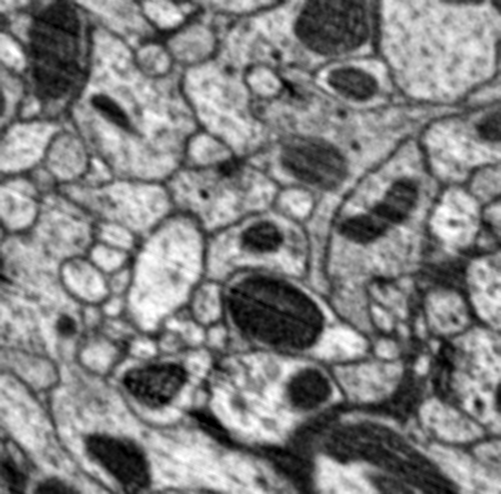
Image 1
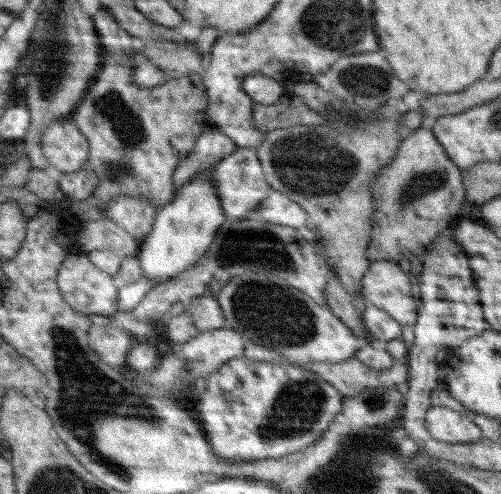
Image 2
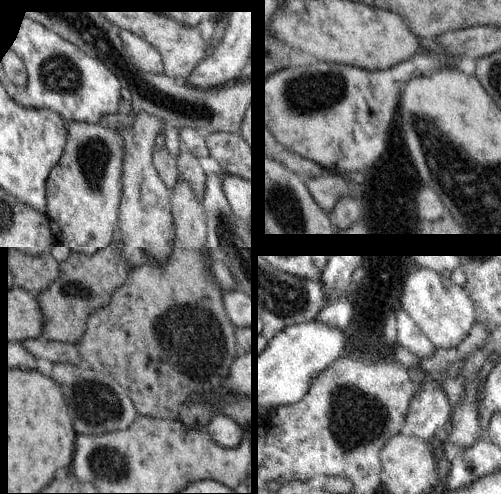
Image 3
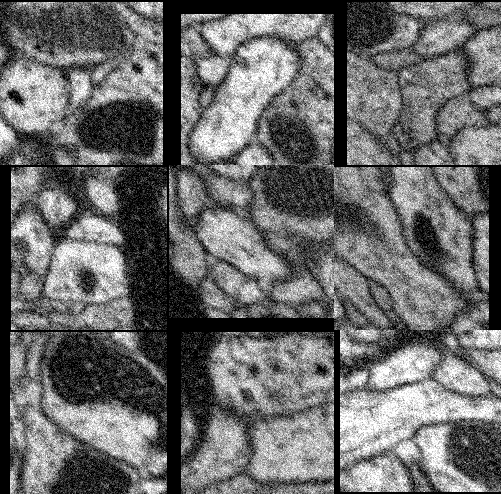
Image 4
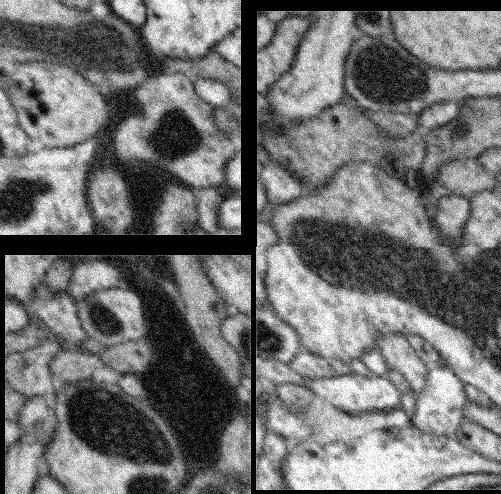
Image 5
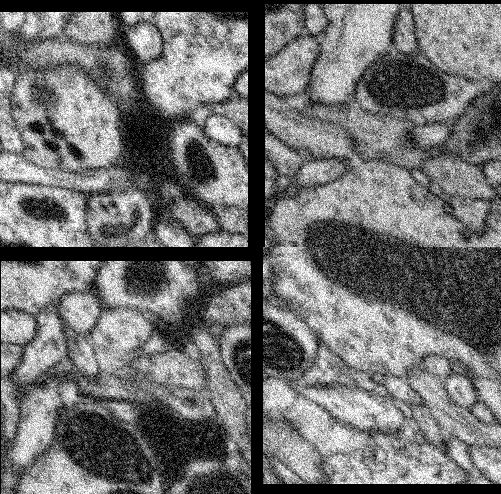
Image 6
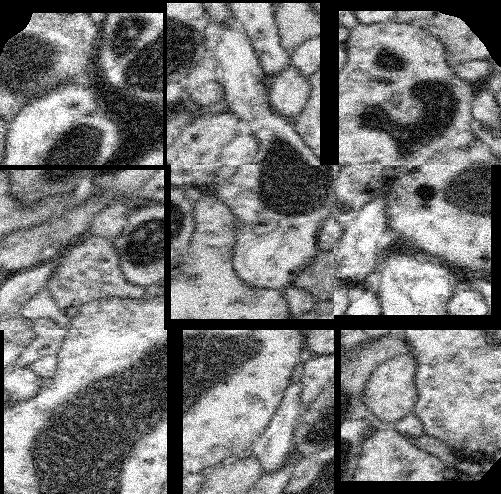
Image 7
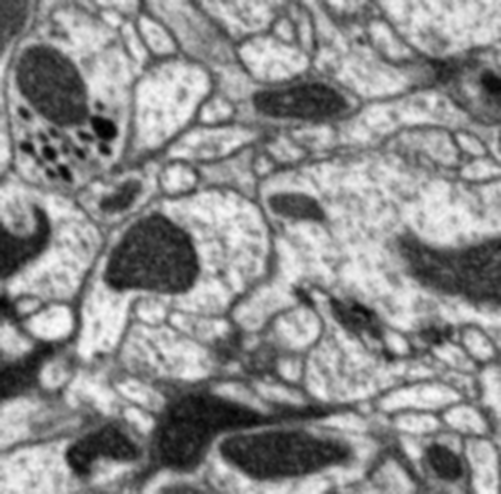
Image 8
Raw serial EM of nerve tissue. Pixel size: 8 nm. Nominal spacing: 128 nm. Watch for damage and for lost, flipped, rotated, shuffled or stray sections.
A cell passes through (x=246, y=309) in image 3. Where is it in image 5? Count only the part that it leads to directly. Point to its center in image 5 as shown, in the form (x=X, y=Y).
(x=233, y=213)

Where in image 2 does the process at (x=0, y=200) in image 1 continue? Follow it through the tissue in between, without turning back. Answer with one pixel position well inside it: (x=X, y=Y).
(x=7, y=228)

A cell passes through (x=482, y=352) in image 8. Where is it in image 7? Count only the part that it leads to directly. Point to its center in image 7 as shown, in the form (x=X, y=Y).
(x=18, y=384)

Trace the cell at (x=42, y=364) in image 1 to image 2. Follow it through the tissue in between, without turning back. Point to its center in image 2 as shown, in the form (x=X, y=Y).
(x=5, y=370)

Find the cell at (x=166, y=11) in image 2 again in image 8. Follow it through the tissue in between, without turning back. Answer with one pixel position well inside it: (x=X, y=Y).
(x=158, y=40)

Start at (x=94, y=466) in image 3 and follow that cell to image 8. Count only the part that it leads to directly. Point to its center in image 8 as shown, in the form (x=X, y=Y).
(x=270, y=62)

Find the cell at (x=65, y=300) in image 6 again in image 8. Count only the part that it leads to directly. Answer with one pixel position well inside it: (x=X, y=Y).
(x=54, y=324)

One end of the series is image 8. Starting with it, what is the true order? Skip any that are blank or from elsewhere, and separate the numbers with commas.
8, 7, 6, 5, 4, 3, 2, 1

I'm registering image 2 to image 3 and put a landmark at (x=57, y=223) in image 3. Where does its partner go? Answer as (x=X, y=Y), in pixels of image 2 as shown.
(x=471, y=242)

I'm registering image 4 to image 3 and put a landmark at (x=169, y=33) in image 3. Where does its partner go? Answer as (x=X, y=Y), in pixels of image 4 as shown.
(x=433, y=403)

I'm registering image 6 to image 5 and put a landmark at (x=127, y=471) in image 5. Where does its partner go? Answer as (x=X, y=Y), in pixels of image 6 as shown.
(x=115, y=484)

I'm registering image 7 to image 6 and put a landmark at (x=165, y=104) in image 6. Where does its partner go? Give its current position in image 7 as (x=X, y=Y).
(x=415, y=284)

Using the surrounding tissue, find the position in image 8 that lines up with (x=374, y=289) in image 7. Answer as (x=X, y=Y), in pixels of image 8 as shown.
(x=190, y=114)

